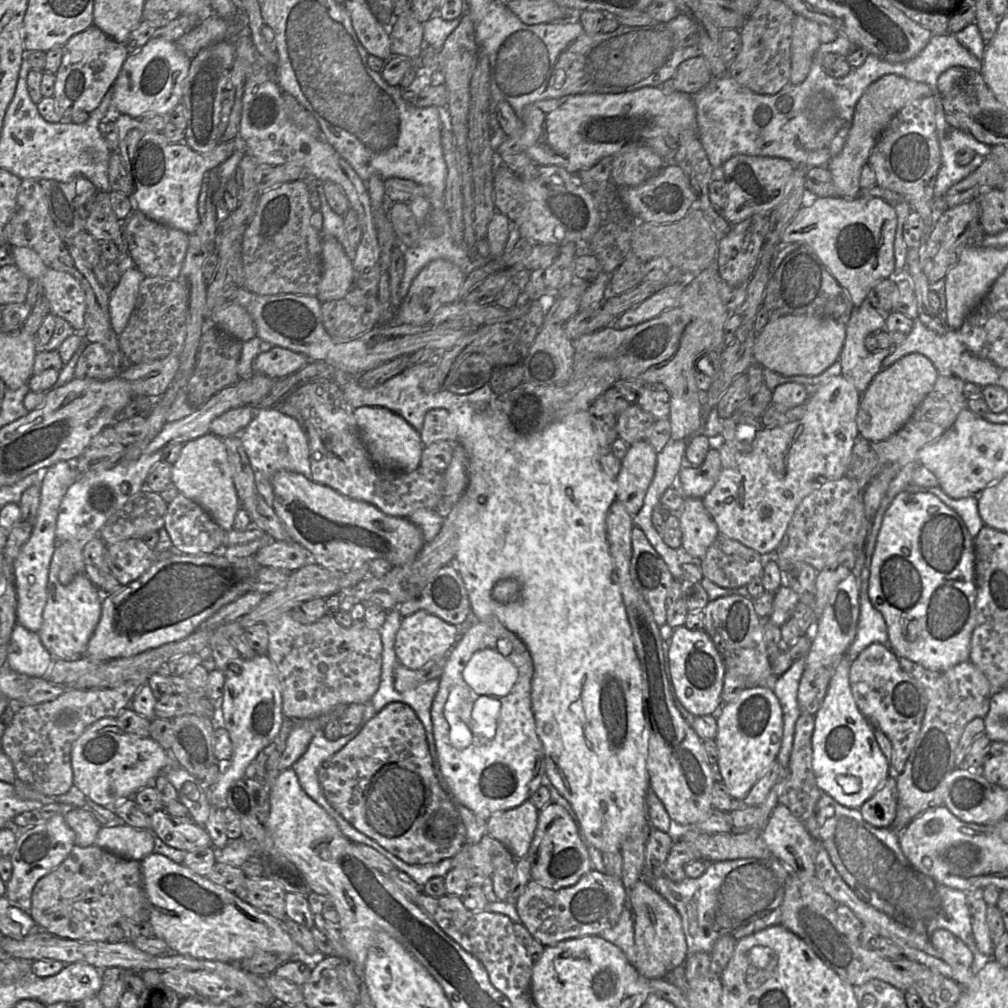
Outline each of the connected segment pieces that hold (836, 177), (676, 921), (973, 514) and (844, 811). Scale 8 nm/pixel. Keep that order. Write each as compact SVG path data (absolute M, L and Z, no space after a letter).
M897 74L883 75L868 86L855 106L852 125L842 150L827 164L837 197L854 198L858 196L861 170L868 162L873 147L891 119L904 106L931 94L933 92L926 83L913 81Z
M637 881L628 892L626 907L634 916L634 941L637 972L648 979L664 978L677 966L683 965L688 956L687 943L678 911L648 882Z
M914 484L908 485L904 491L931 493L937 496L961 517L973 538L977 536L984 525L978 513L978 497L976 495L954 499L948 496L939 486L920 487Z
M824 793L804 826L824 846L841 878L862 901L919 934L929 937L937 929L948 930L975 951L965 892L937 884L915 868L900 848L899 834L890 827L870 825L858 809L845 807Z

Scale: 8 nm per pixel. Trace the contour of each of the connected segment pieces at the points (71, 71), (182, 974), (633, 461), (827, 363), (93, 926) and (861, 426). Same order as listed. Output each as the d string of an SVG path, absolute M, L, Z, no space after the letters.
M94 25L73 35L63 45L62 61L58 71L55 73L53 97L63 113L63 119L69 119L73 112L85 111L90 113L96 109L101 103L105 93L114 84L128 55L129 52L126 44L116 42Z
M159 970L165 986L181 999L193 998L211 1004L222 1004L238 991L217 974L208 971Z
M647 439L629 445L616 477L618 500L634 517L642 508L657 463L657 452Z
M782 316L769 320L757 334L754 362L782 376L816 376L838 361L846 337L844 324L814 316Z
M75 845L56 869L36 883L30 914L45 932L81 942L106 941L109 927L123 918L134 923L146 922L150 909L140 861L126 859L96 845Z
M919 353L907 354L891 366L881 369L862 393L856 417L859 435L878 442L896 433L932 390L938 375L933 363Z

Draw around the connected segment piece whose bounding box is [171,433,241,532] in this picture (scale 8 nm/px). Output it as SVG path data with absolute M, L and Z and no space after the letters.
M209 433L185 443L179 458L172 465L171 483L174 484L180 494L202 506L224 531L228 532L233 529L235 515L241 505L233 483L228 453L223 439Z

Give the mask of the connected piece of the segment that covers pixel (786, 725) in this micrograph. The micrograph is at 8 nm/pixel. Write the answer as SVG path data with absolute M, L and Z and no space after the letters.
M805 656L795 660L792 665L775 681L772 691L779 700L782 709L783 735L776 762L787 767L791 754L795 723L801 712L797 703L797 691L803 671Z

